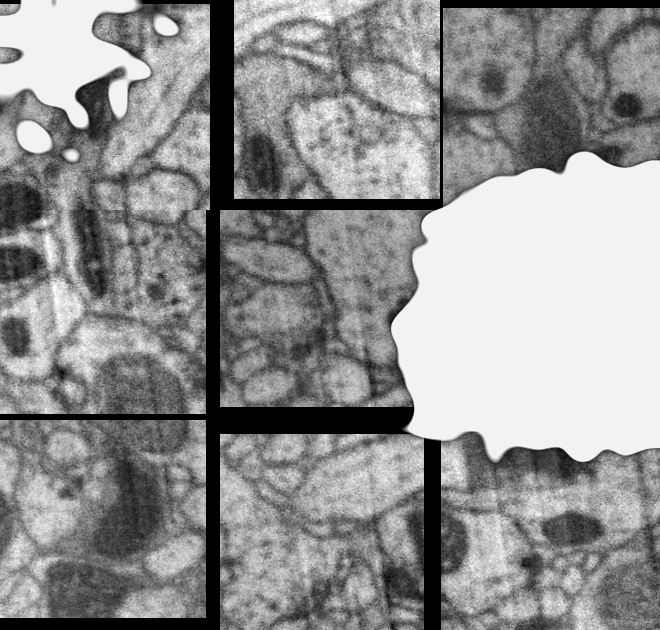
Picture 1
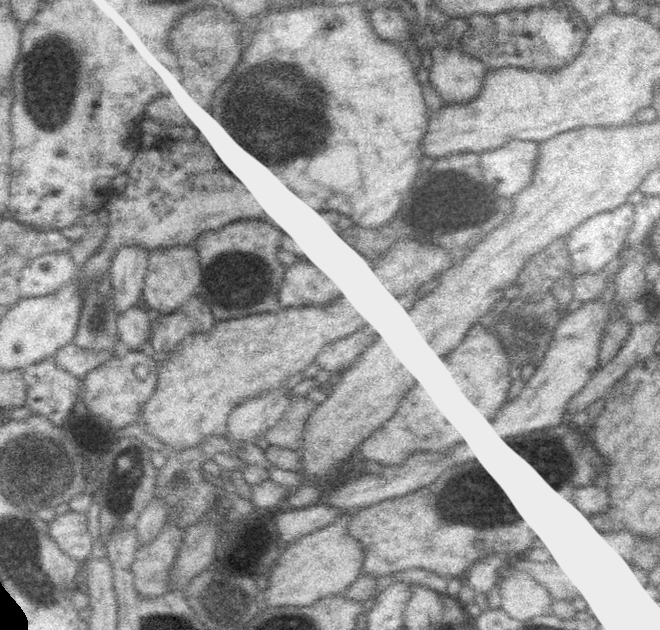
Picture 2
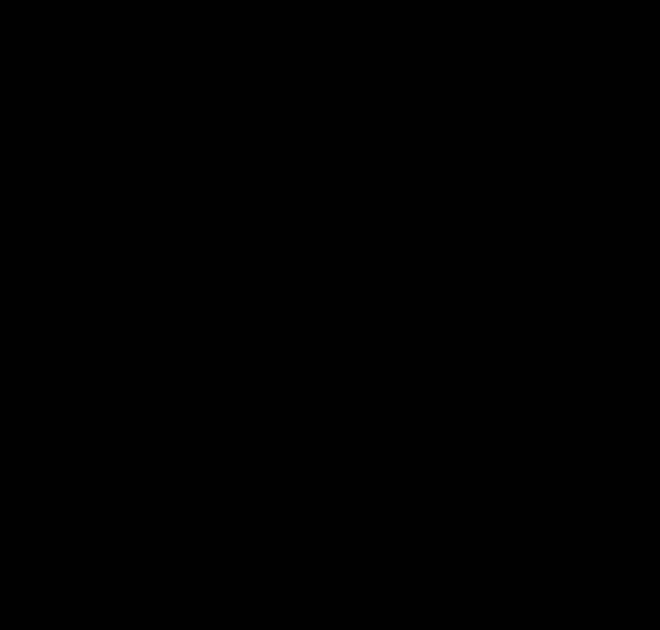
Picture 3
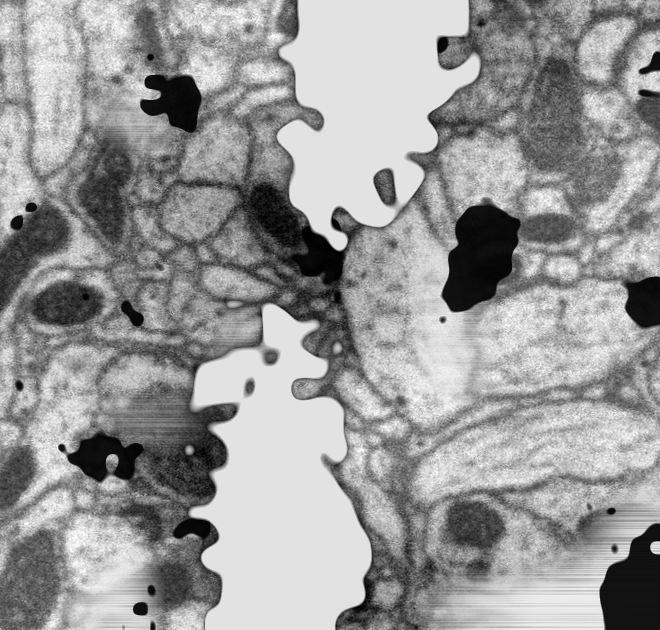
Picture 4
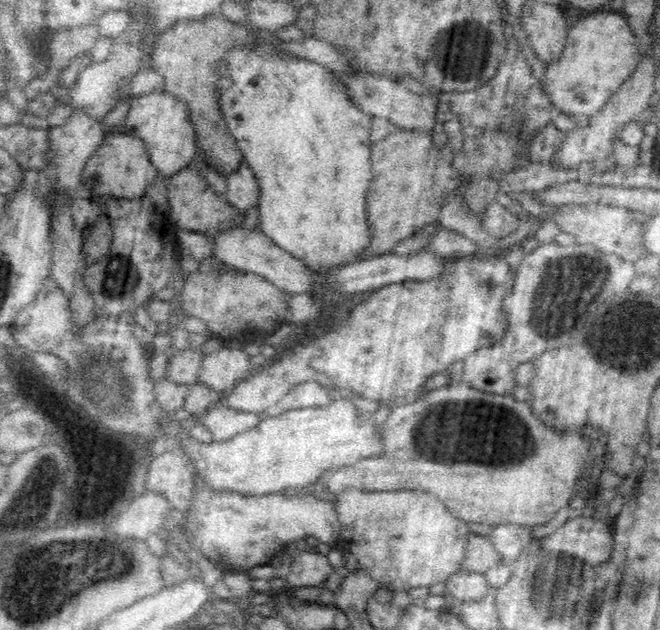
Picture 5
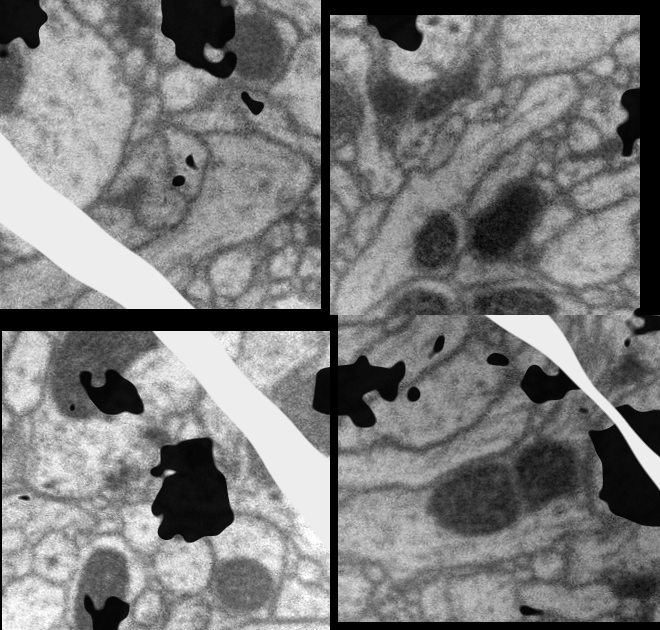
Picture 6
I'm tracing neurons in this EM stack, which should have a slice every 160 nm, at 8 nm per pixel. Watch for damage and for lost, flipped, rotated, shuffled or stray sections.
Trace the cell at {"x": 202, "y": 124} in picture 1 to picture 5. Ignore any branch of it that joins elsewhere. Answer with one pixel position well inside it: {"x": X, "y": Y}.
{"x": 164, "y": 123}

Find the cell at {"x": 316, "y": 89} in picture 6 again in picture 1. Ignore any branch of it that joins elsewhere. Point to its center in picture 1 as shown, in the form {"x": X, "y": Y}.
{"x": 647, "y": 72}

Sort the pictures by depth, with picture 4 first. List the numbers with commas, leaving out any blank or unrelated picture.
4, 1, 5, 6, 2

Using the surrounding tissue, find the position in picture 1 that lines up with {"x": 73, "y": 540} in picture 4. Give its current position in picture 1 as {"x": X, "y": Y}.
{"x": 24, "y": 487}

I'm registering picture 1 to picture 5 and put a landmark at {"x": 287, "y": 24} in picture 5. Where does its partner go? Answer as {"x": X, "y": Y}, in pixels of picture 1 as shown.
{"x": 337, "y": 43}

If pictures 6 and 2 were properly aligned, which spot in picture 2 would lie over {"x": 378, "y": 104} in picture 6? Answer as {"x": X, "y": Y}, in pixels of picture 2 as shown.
{"x": 89, "y": 447}

